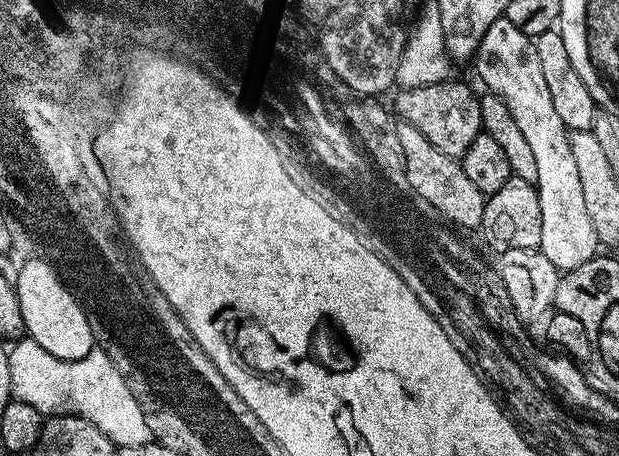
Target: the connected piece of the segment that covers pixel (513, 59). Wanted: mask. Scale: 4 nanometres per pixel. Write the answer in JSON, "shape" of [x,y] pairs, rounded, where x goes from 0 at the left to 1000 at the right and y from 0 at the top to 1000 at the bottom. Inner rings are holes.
{"shape":[[[803,35],[798,53],[792,53],[792,61],[785,61],[785,70],[775,81],[766,143],[771,167],[788,186],[784,191],[809,215],[817,237],[824,237],[824,254],[830,254],[843,298],[856,314],[856,327],[863,333],[864,362],[869,366],[864,410],[869,439],[876,447],[876,526],[871,546],[882,561],[882,570],[889,570],[889,579],[895,579],[906,596],[947,579],[947,570],[964,564],[966,557],[960,491],[953,491],[953,474],[947,467],[940,395],[934,395],[934,360],[927,360],[927,333],[921,333],[921,287],[908,272],[895,228],[889,221],[889,193],[876,169],[876,140],[869,134],[864,90],[837,61],[830,61],[821,39]]]}

